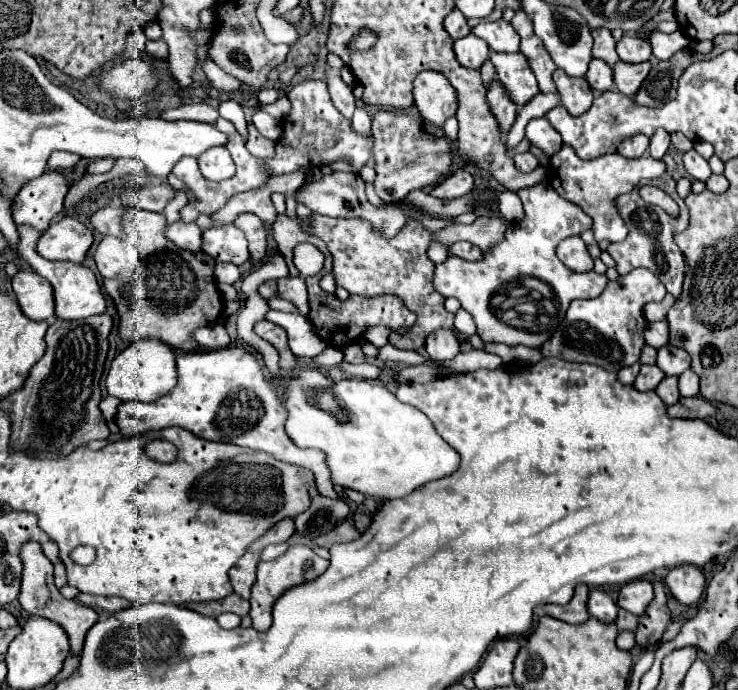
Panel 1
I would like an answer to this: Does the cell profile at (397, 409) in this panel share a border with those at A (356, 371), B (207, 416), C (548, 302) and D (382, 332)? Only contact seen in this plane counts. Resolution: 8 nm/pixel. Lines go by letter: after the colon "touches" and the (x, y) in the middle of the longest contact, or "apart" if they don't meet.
A: touches (364, 379)
B: touches (303, 447)
C: apart
D: apart

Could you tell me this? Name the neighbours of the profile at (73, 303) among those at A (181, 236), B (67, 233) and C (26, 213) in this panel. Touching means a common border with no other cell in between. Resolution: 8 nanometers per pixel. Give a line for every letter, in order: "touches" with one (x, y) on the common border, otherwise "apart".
A: apart
B: touches (51, 259)
C: touches (30, 226)

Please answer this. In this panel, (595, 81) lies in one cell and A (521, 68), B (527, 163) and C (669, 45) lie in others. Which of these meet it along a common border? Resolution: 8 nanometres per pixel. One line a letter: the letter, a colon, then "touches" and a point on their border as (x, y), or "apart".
A: apart
B: apart
C: apart

